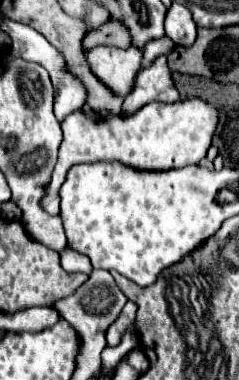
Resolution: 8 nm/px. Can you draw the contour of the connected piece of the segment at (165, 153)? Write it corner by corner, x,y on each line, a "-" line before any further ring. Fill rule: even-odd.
201,98
179,100
179,102
172,104
151,102
131,116
107,114
107,116
101,116
99,120
91,120
83,114
83,110
77,110
77,112
69,114
61,124
65,138
63,138
63,144
59,148
59,162
53,170
53,178
51,178
47,196
43,198
43,208
47,208
47,212
51,212
51,214
59,214
59,188
61,188
61,184
63,184
63,180
73,164
87,164
87,162
99,162
99,160
119,160
123,164
131,164
131,168
159,168
159,170
183,168
187,164
197,164
205,158
217,124
219,124
219,110

